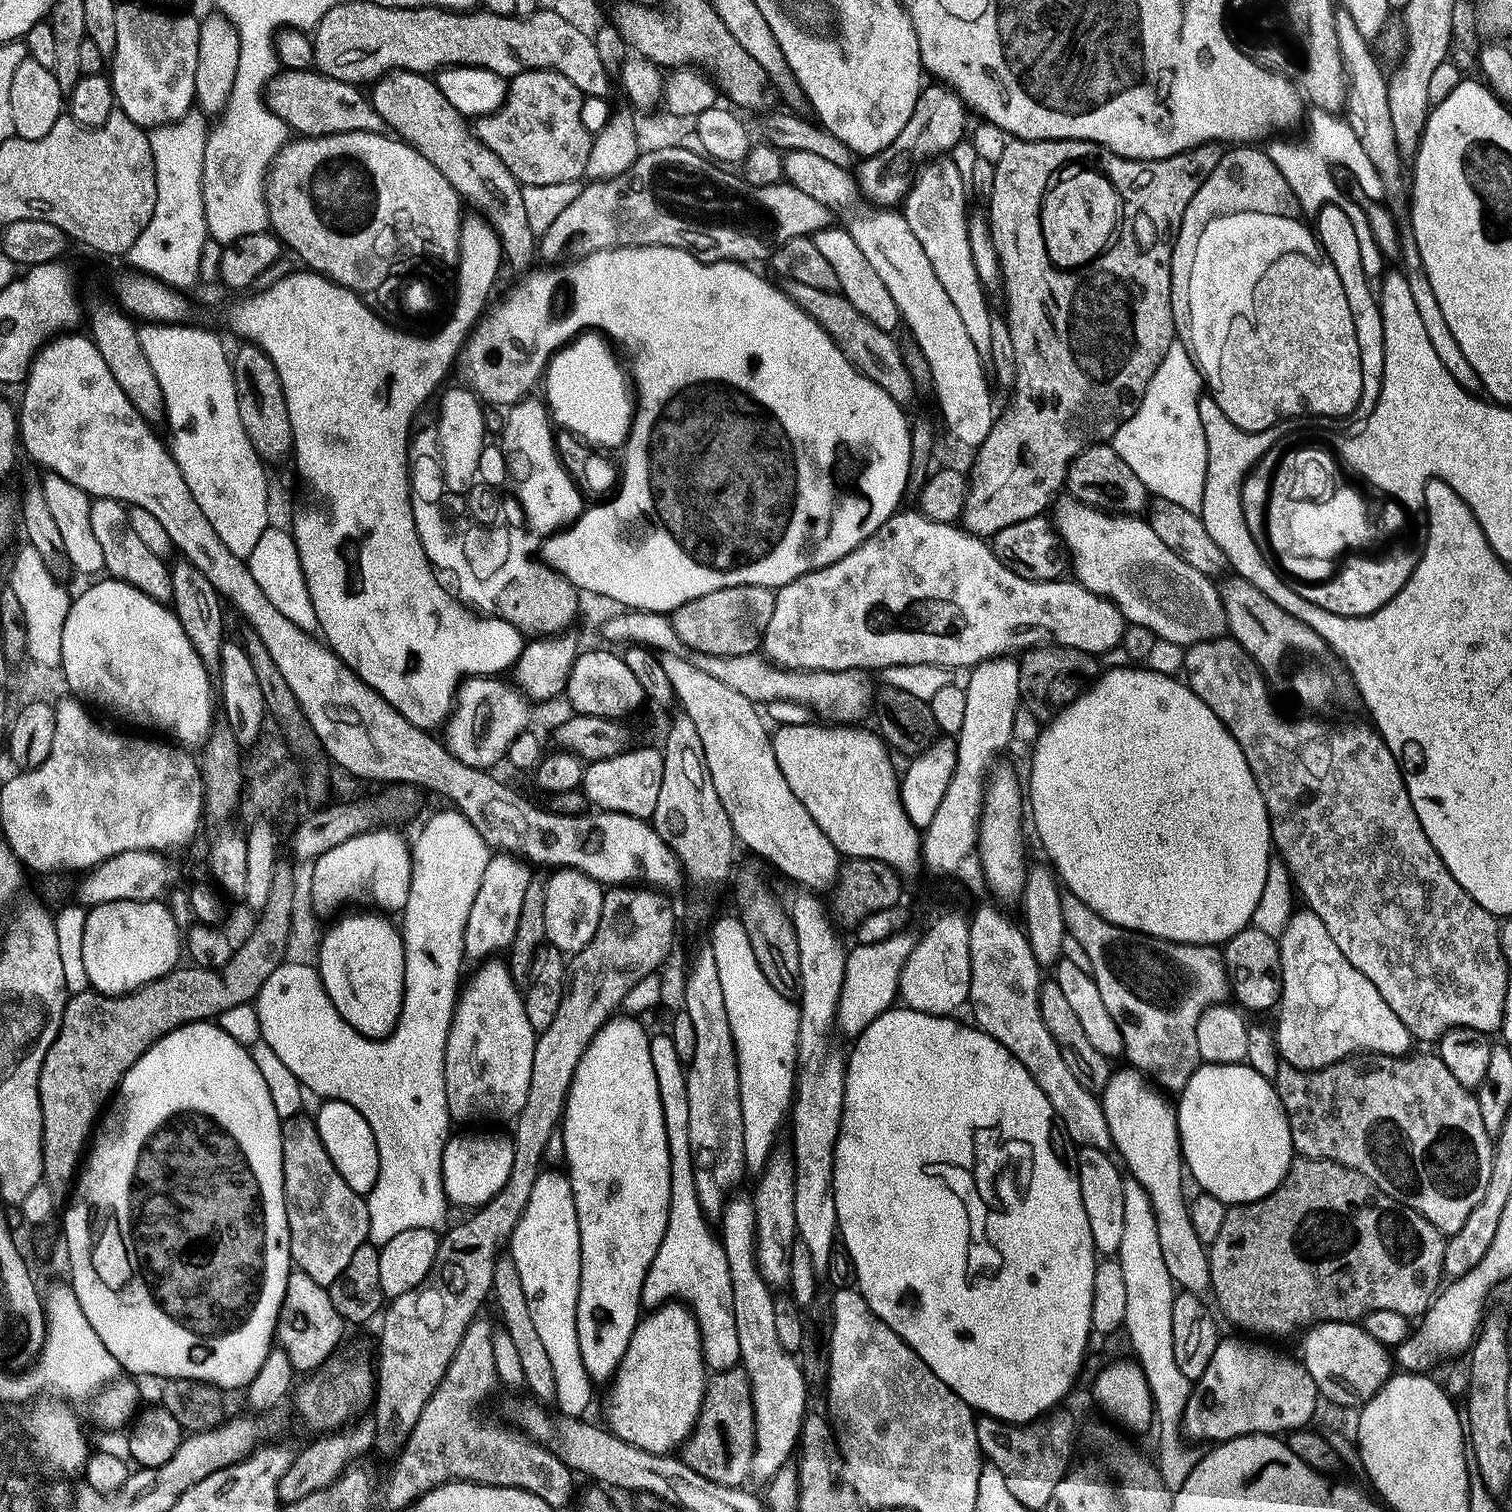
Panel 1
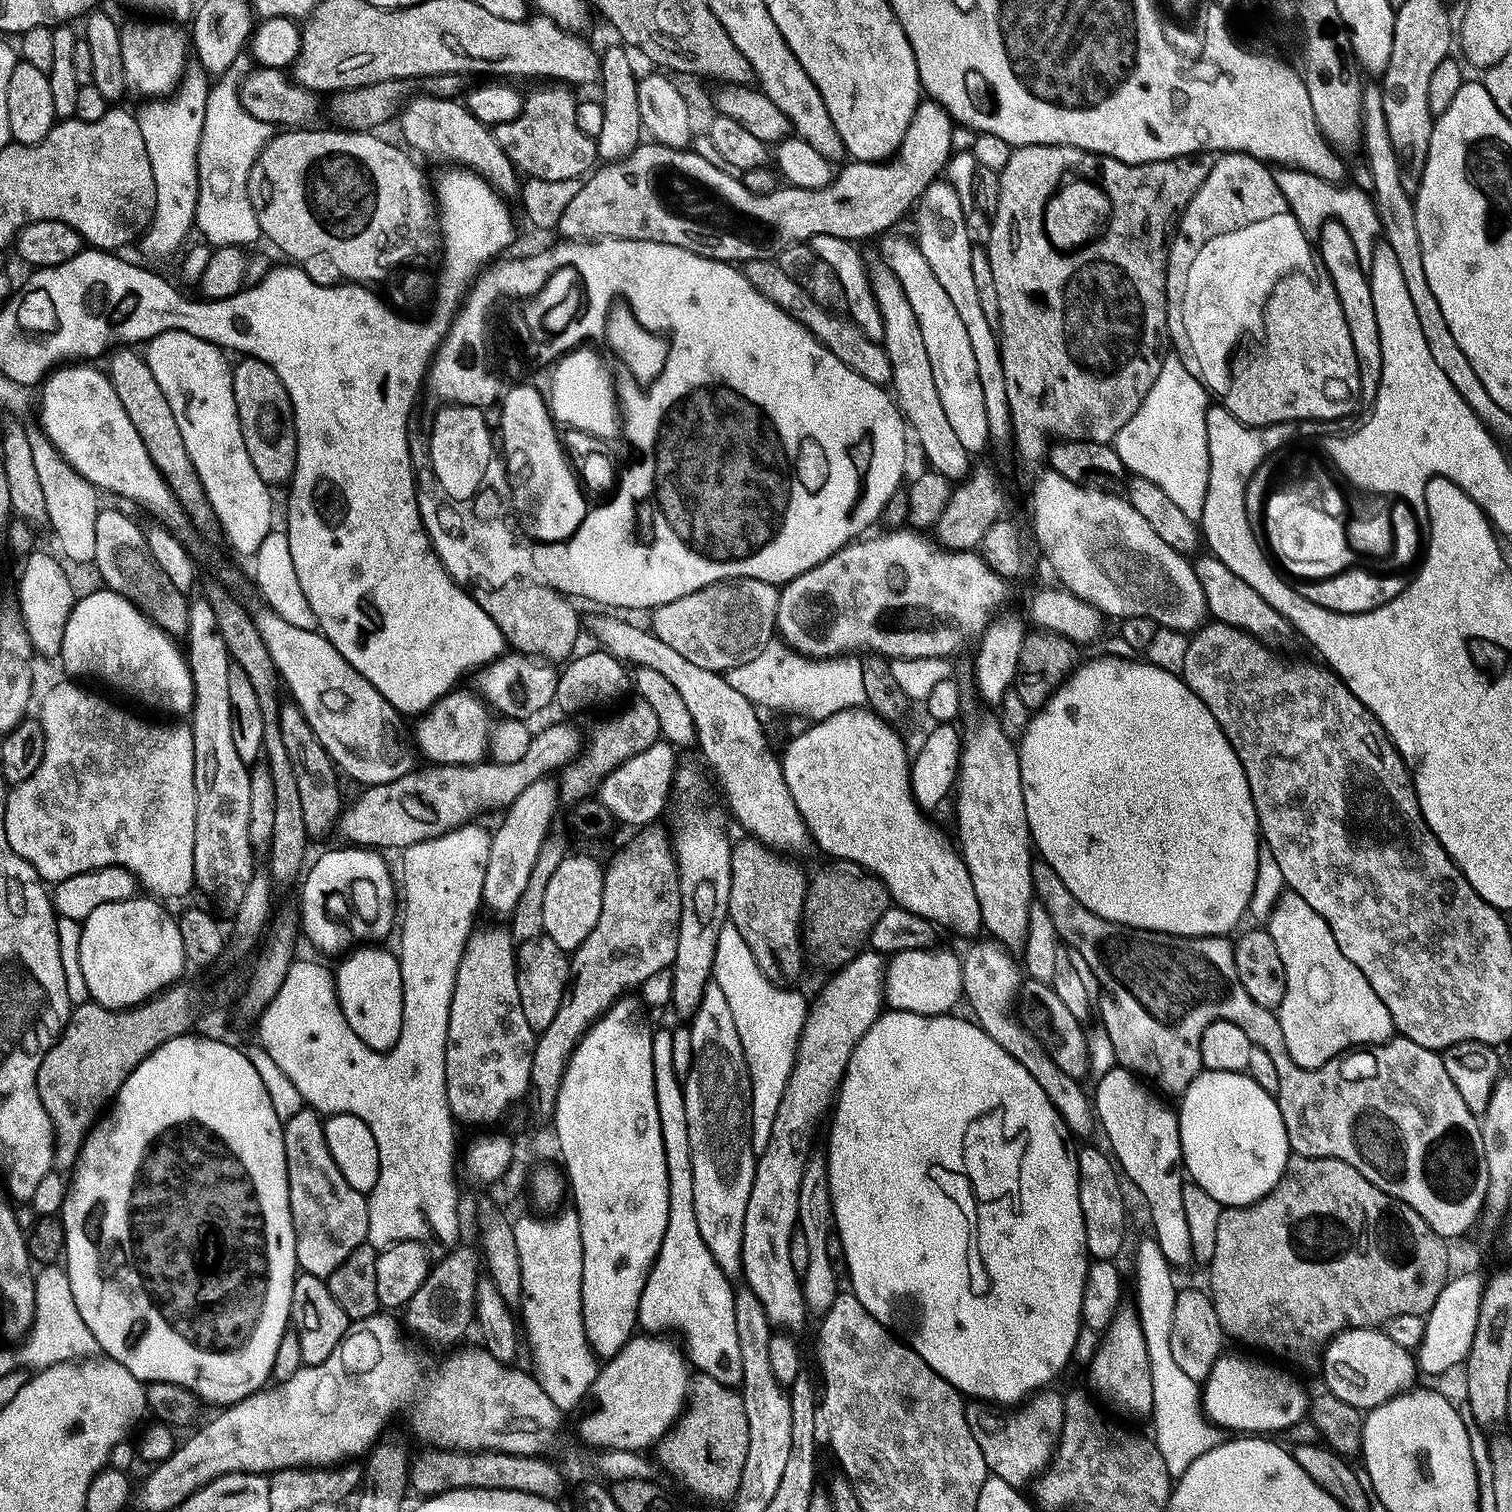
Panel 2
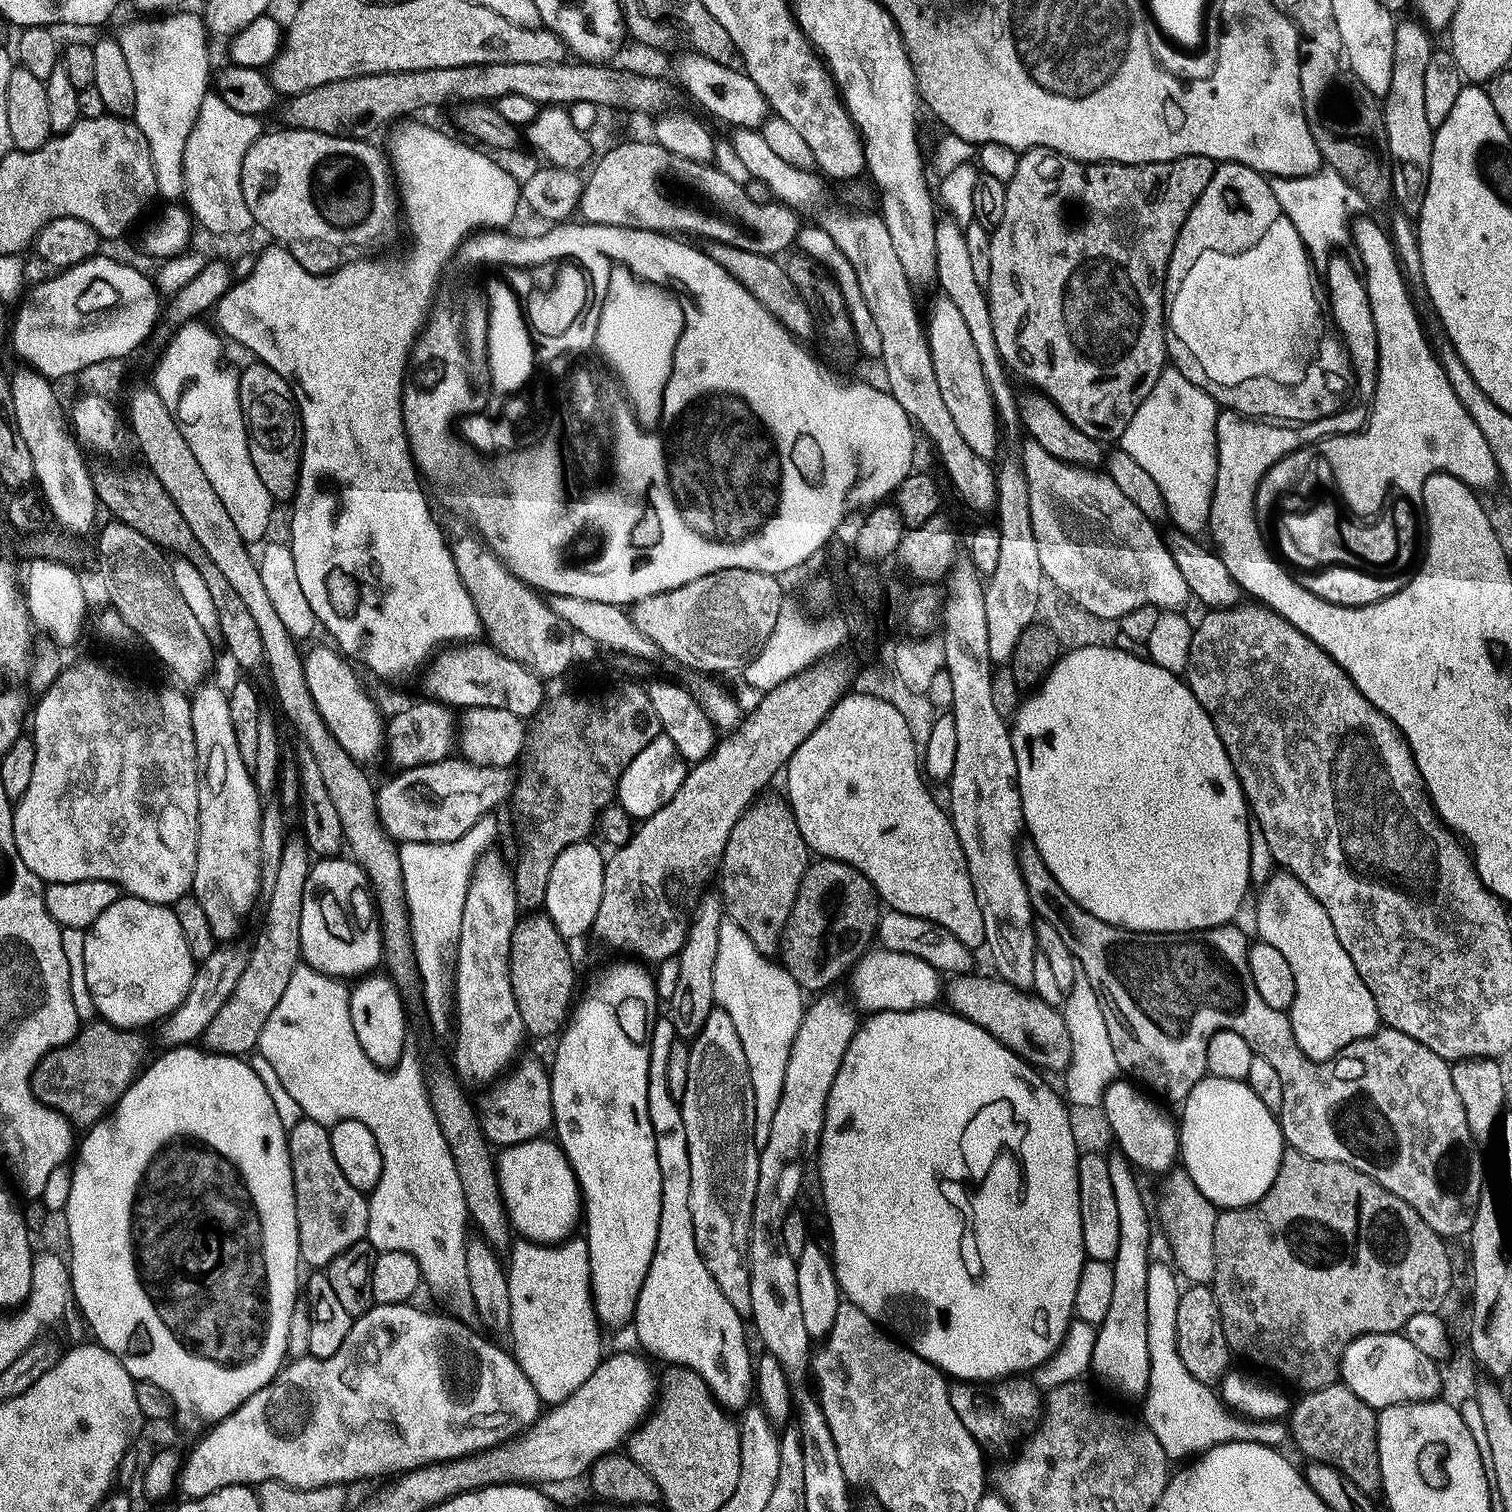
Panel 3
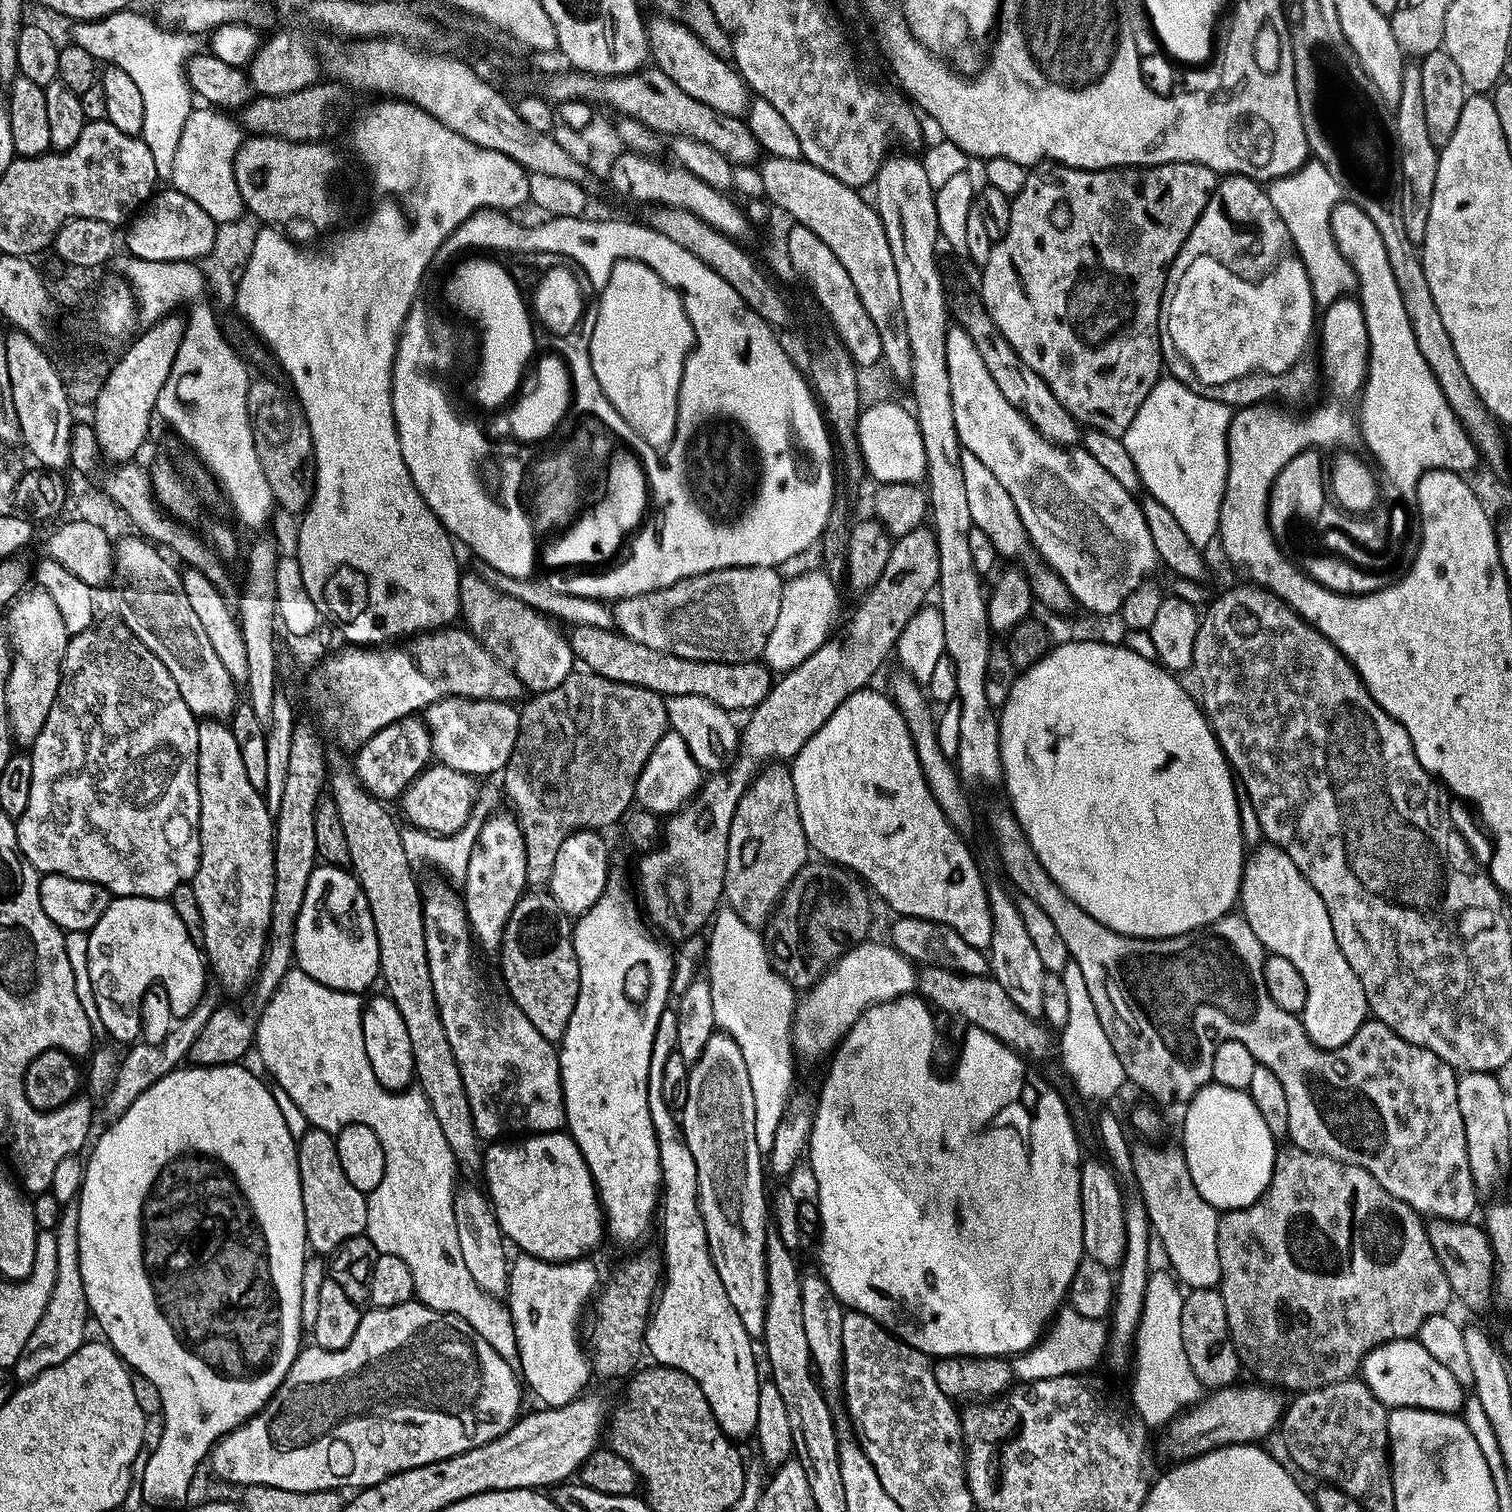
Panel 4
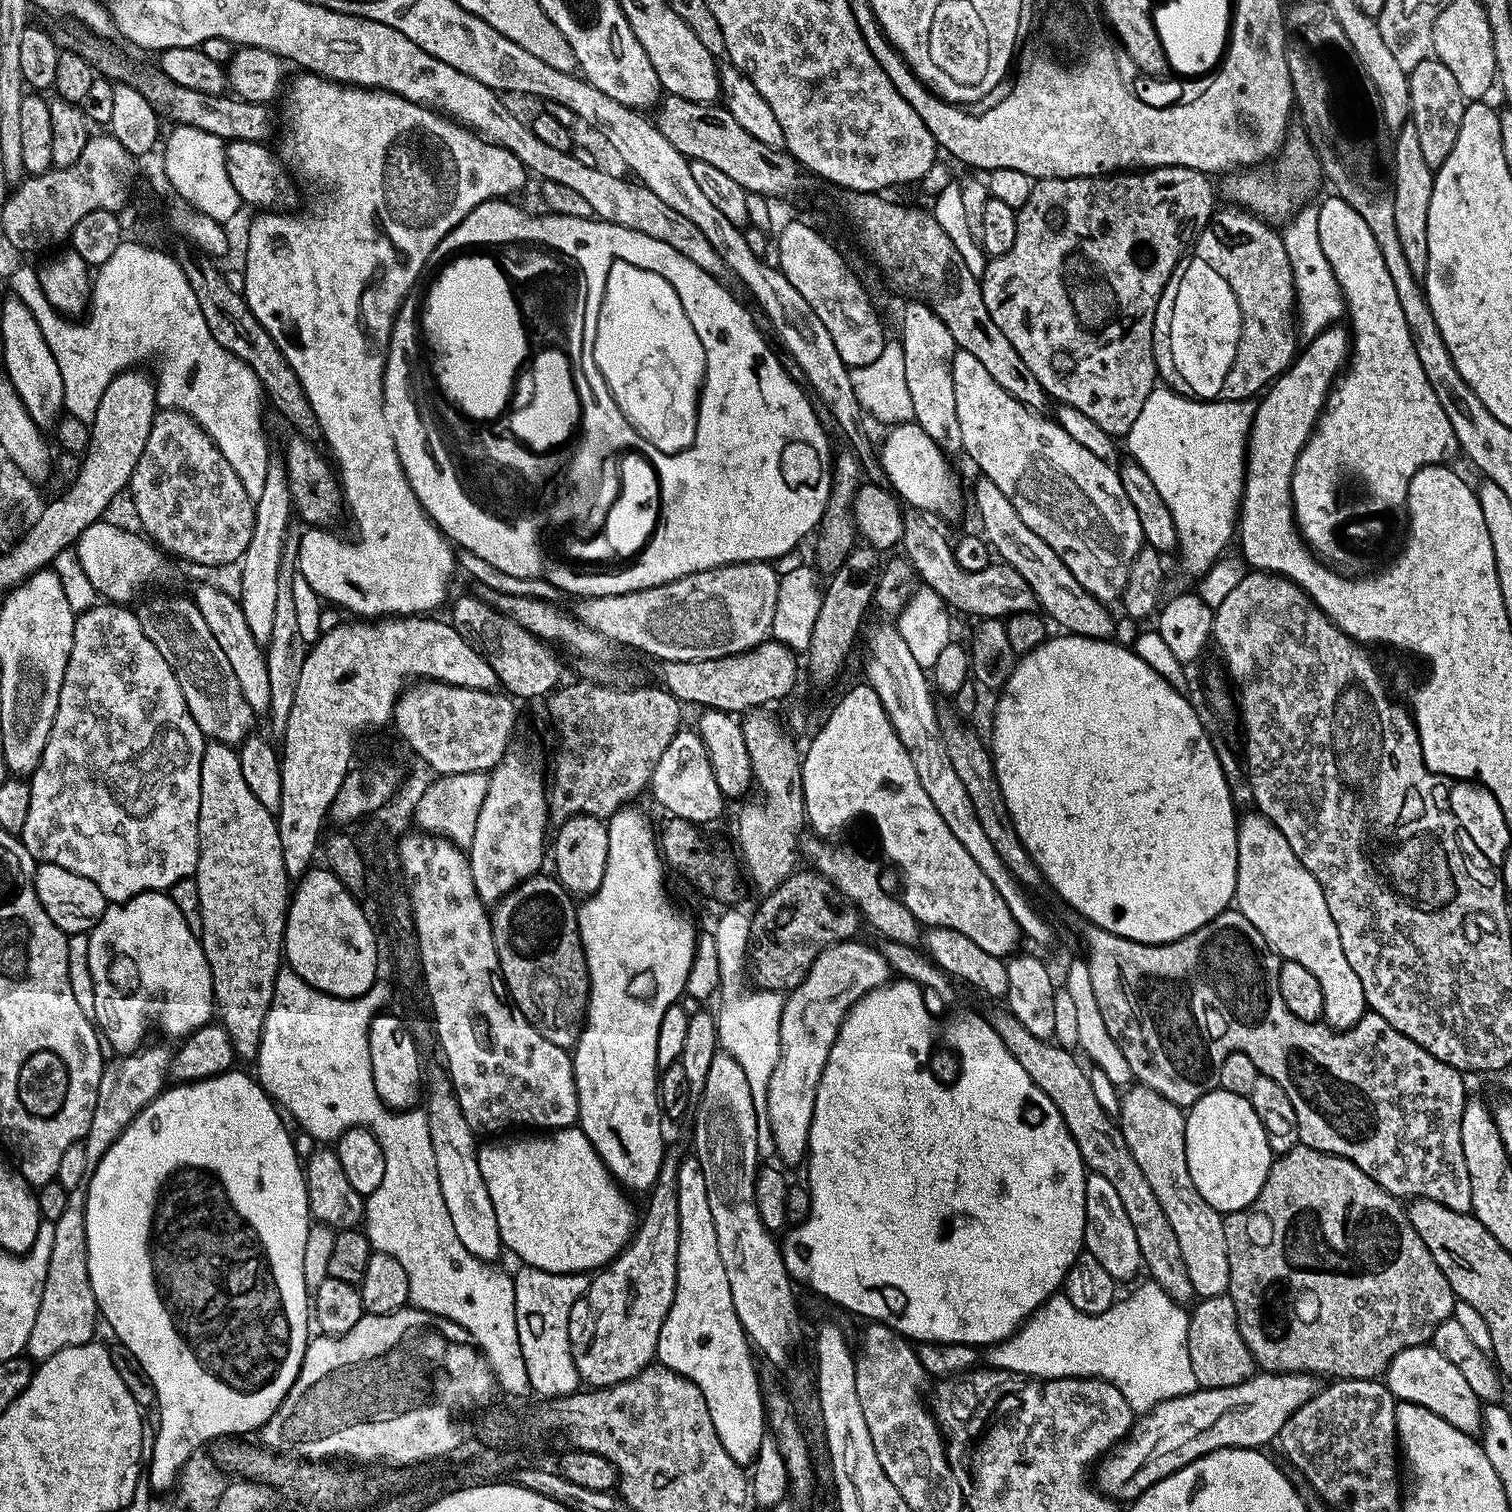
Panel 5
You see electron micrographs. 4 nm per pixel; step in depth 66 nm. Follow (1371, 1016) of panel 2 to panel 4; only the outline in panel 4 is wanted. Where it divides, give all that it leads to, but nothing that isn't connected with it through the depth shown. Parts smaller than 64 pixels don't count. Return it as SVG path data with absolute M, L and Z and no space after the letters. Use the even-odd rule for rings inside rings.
M1263 843L1247 853L1239 907L1244 907L1243 918L1250 930L1258 934L1258 942L1262 942L1264 949L1294 962L1294 970L1302 974L1308 987L1302 1013L1308 1037L1329 1050L1335 1050L1348 1042L1369 1019L1364 987L1358 982L1358 974L1350 970L1350 962L1346 962L1334 938L1334 926L1318 890L1310 886L1302 870L1294 866L1290 854L1286 854L1279 844Z

